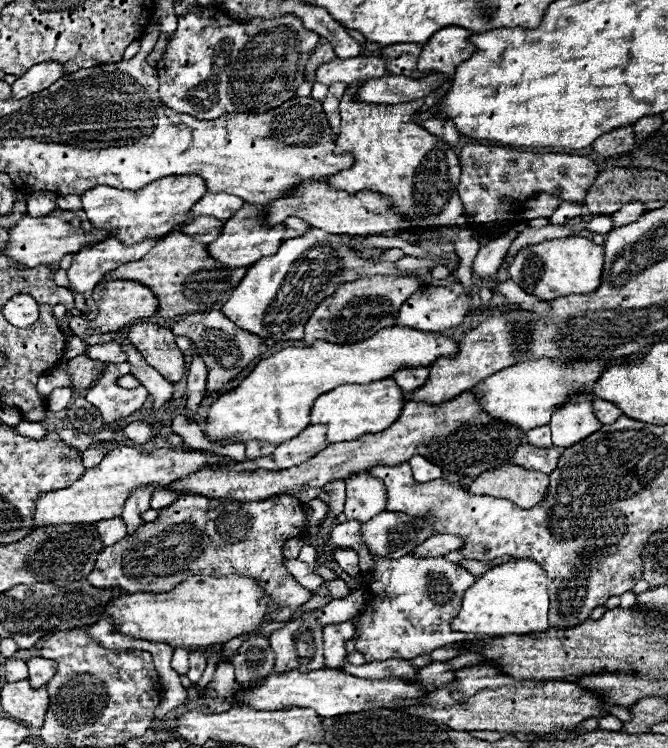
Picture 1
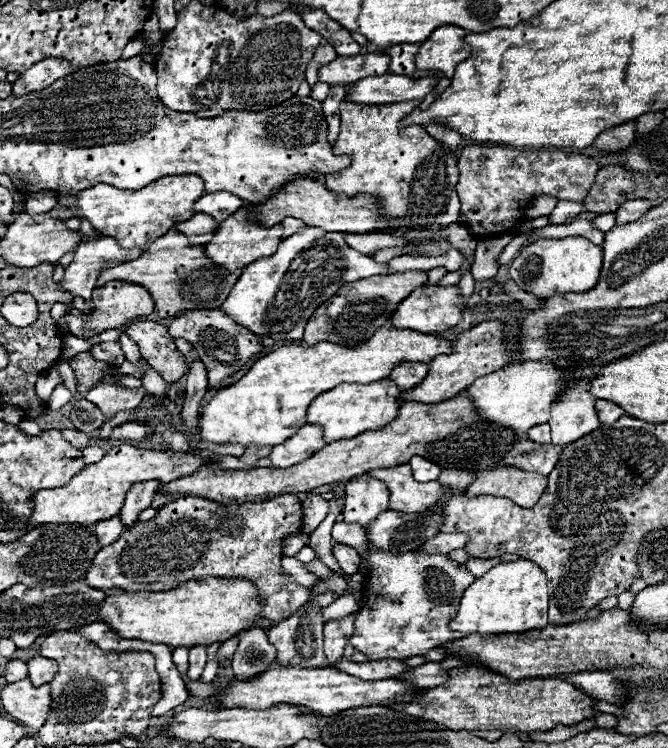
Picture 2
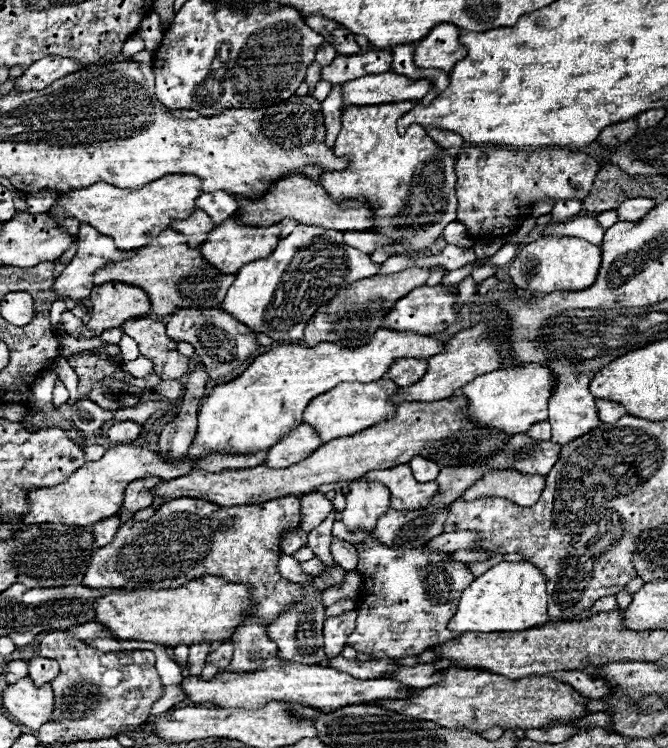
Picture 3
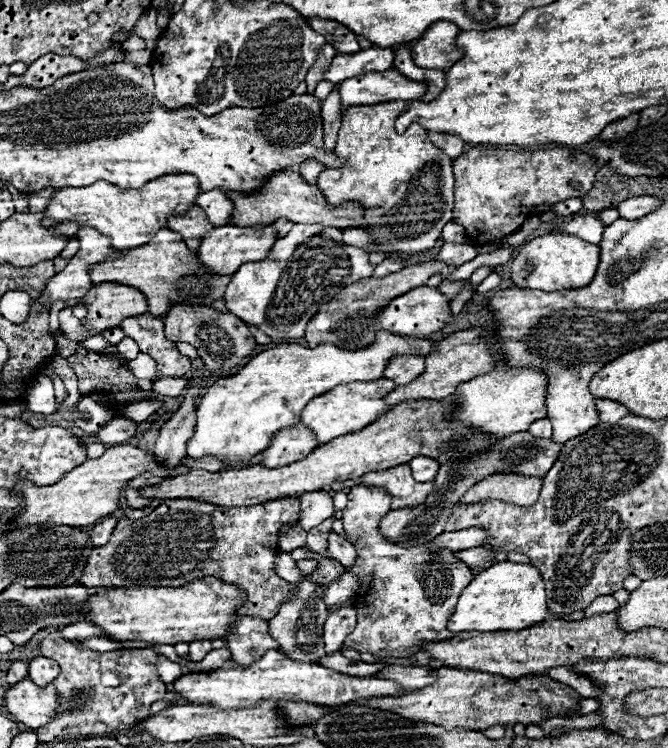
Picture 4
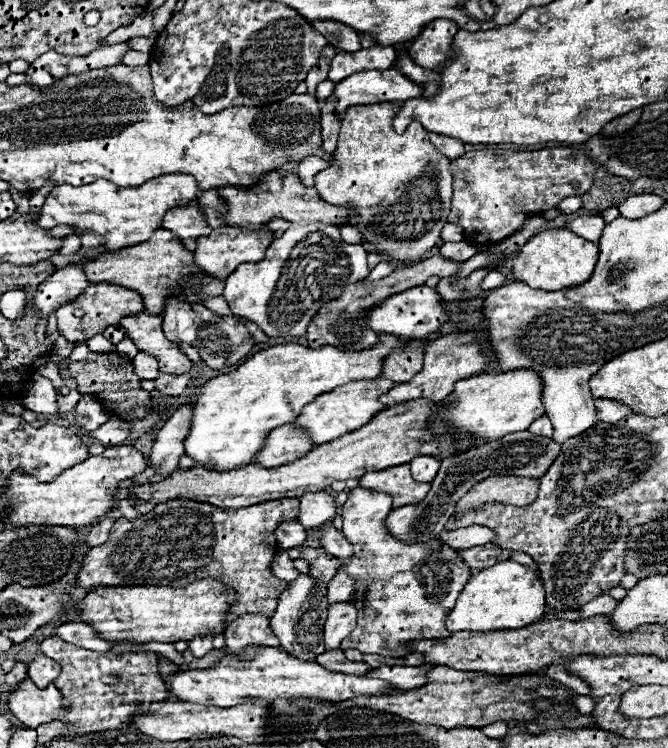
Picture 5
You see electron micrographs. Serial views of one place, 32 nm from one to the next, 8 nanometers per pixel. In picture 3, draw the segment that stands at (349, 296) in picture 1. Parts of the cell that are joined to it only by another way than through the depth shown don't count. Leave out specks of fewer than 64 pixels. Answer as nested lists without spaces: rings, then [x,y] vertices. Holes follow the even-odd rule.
[[[434,266],[434,268],[406,268],[406,270],[396,272],[396,274],[372,276],[368,280],[348,284],[328,304],[322,304],[316,310],[316,314],[312,316],[312,320],[306,324],[306,332],[304,332],[306,344],[316,346],[320,342],[332,342],[332,344],[338,344],[344,348],[356,348],[356,346],[368,344],[372,340],[374,332],[382,324],[384,312],[388,312],[398,298],[412,292],[412,288],[424,286],[430,272],[436,268],[438,266]]]

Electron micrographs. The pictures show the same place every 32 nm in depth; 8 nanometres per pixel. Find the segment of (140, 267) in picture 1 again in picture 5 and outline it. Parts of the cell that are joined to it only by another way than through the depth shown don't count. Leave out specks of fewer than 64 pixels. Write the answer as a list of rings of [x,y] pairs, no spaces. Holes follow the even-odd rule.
[[[160,228],[144,244],[120,248],[116,252],[104,252],[94,260],[86,260],[80,254],[70,254],[70,256],[58,254],[58,256],[50,256],[50,262],[56,268],[66,268],[70,264],[80,262],[90,284],[106,282],[106,284],[130,288],[142,296],[142,302],[146,306],[144,310],[148,314],[160,314],[164,310],[164,298],[168,294],[180,296],[188,302],[200,302],[206,296],[220,296],[224,292],[224,278],[214,280],[214,278],[206,276],[204,272],[200,272],[196,266],[192,268],[192,258],[194,258],[194,254],[182,246],[178,236]]]

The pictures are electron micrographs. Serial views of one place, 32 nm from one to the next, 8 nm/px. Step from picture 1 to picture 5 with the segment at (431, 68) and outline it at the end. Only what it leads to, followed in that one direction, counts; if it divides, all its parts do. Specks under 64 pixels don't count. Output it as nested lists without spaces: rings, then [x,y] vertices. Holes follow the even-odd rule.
[[[432,20],[424,26],[424,30],[412,40],[408,54],[414,64],[422,68],[436,68],[446,62],[450,56],[448,48],[458,32],[458,26],[452,20]]]

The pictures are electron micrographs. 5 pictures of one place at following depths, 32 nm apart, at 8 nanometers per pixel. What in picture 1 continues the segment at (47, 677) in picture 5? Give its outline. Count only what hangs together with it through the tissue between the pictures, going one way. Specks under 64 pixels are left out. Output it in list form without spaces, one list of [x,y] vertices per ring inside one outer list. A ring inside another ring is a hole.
[[[40,656],[28,660],[28,668],[30,668],[32,688],[40,688],[40,686],[48,684],[48,680],[52,680],[52,676],[56,674],[56,662],[54,660],[44,660]]]

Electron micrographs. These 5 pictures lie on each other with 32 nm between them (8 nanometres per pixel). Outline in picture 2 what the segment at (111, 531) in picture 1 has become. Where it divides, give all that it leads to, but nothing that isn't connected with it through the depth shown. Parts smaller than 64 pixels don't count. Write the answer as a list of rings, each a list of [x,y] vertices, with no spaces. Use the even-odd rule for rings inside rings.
[[[118,516],[116,518],[108,518],[108,520],[100,520],[96,524],[96,536],[100,540],[100,546],[112,544],[122,534],[122,530],[124,530],[124,526],[122,526]]]

